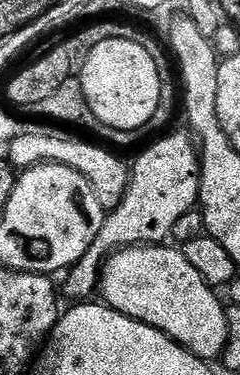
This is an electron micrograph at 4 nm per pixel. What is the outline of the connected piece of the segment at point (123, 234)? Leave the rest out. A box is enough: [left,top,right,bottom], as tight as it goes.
[61,129,201,300]

